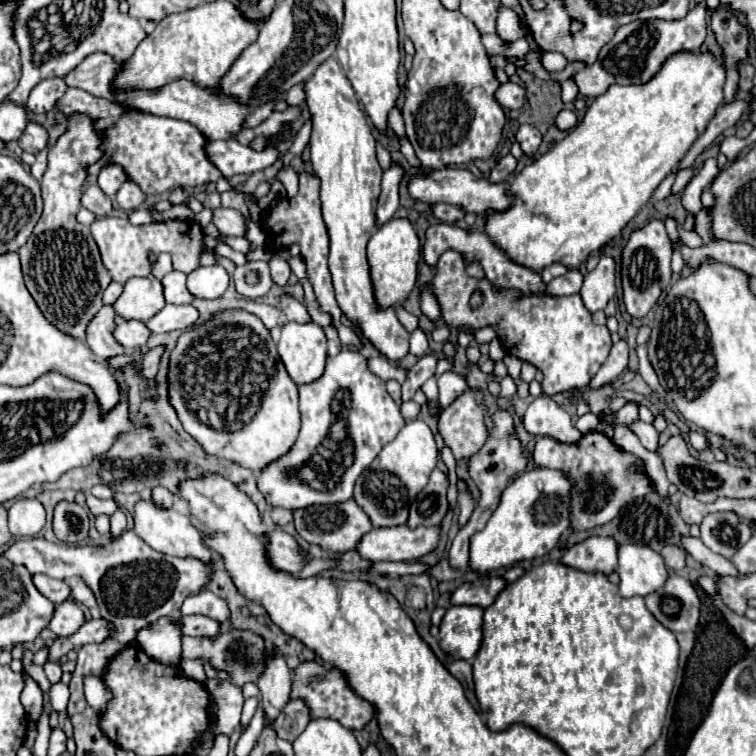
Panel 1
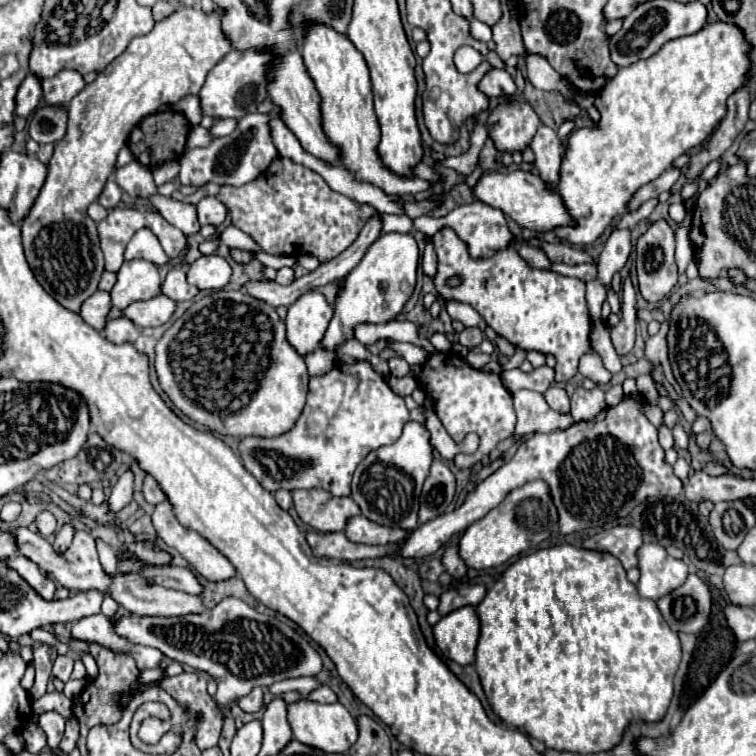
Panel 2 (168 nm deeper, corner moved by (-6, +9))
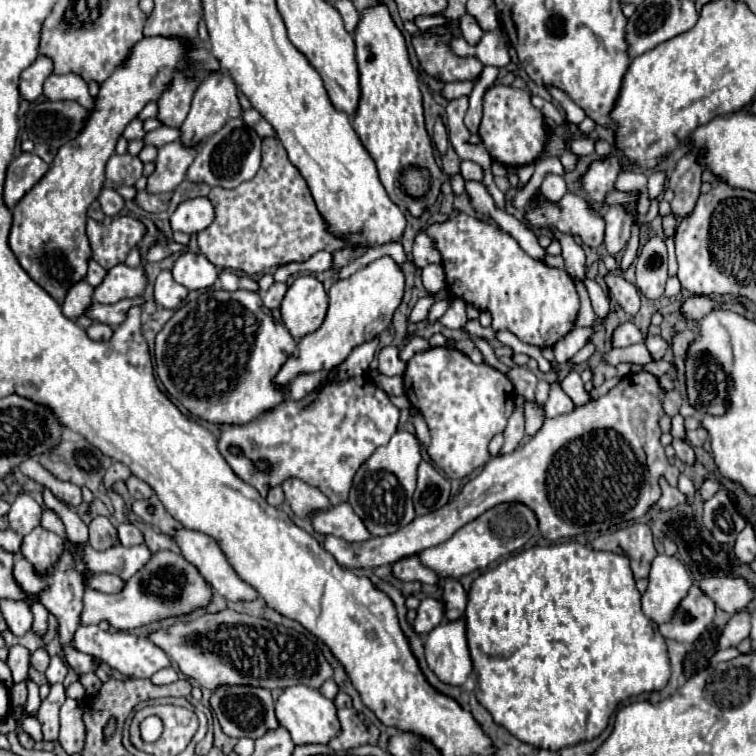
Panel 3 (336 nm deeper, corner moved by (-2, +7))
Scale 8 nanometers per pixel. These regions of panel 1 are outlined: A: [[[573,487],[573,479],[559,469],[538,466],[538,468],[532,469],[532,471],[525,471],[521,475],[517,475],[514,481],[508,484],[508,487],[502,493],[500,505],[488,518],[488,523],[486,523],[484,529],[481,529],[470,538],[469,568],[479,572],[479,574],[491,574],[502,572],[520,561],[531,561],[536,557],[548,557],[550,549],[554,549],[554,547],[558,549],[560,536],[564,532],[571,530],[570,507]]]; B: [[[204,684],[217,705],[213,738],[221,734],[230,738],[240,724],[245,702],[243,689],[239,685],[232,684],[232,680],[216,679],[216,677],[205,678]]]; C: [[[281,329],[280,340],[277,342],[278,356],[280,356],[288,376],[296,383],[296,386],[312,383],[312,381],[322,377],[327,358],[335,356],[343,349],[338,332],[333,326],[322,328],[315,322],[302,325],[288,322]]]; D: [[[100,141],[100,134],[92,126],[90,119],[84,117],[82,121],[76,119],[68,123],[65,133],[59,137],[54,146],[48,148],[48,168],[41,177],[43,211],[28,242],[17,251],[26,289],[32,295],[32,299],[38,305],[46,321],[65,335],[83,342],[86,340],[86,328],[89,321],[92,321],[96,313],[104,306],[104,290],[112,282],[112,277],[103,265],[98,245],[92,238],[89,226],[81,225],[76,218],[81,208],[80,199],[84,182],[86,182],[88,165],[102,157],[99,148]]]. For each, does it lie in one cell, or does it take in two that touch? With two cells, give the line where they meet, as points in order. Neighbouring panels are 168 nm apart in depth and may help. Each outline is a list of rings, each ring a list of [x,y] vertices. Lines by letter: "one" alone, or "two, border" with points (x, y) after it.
A: one
B: one
C: two, border (323, 328), (322, 330), (326, 337), (326, 352), (329, 355)
D: one

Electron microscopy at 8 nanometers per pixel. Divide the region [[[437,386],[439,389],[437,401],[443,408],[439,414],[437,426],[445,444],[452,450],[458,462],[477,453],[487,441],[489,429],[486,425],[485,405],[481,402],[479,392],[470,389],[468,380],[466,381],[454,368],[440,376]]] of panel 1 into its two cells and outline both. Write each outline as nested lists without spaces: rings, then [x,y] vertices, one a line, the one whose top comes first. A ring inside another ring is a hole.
[[[454,368],[440,376],[437,386],[439,389],[437,401],[442,408],[452,405],[452,402],[456,401],[457,397],[463,395],[469,388],[468,380],[466,381]]]
[[[470,388],[441,410],[439,433],[457,462],[477,453],[487,441],[489,429],[485,412],[481,395]]]

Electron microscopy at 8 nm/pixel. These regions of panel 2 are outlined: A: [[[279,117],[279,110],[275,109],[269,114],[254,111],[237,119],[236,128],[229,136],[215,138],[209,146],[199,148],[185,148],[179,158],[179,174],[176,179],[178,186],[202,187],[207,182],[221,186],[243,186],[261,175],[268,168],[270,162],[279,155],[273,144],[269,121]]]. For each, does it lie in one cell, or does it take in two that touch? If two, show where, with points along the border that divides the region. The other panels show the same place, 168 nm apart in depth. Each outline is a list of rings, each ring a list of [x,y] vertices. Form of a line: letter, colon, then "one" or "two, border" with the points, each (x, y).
A: one

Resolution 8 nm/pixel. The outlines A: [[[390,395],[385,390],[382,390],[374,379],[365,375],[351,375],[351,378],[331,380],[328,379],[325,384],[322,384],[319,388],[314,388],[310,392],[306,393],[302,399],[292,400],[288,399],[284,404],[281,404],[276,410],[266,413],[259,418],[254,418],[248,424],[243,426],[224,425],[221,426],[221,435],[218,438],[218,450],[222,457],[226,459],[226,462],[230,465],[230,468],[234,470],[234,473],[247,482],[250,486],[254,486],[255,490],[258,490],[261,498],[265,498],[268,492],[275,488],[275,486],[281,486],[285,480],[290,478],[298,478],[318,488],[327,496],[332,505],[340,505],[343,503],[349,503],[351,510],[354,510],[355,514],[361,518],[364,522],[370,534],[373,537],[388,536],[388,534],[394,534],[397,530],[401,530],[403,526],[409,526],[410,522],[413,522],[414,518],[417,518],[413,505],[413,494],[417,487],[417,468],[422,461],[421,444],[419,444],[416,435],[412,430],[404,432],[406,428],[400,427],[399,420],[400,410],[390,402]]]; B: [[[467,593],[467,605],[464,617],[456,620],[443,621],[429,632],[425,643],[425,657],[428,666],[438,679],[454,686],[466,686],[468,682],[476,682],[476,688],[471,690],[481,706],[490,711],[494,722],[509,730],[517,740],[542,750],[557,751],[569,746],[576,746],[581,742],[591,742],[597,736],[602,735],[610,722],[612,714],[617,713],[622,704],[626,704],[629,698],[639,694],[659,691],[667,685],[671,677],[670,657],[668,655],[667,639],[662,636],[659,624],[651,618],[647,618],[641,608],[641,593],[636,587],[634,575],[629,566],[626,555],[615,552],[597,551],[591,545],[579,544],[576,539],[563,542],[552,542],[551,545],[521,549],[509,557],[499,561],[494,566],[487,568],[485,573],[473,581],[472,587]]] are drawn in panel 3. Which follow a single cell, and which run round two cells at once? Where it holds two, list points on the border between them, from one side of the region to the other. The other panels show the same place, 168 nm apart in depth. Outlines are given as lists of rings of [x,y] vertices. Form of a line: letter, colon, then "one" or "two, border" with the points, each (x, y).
A: two, border (401, 427), (357, 468), (349, 487), (347, 502)
B: two, border (464, 617), (466, 643), (472, 664), (471, 677)

